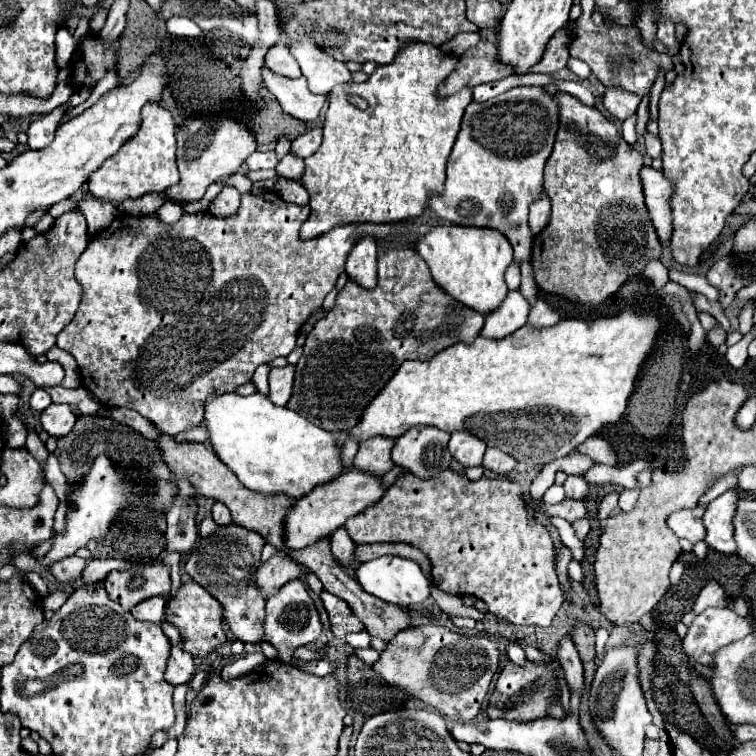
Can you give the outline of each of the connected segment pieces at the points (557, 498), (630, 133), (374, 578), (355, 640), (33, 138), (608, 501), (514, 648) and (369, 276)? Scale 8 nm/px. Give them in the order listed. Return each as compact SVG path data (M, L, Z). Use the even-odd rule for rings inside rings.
M554 484L554 486L550 486L548 490L546 490L546 494L544 494L544 502L546 504L556 504L556 502L562 502L564 500L564 488L562 486L558 486L558 484Z
M632 114L632 116L626 118L624 124L622 124L622 136L624 136L624 140L626 140L628 144L634 144L634 142L638 140L638 134L636 134L636 122L638 122L638 116Z
M380 556L376 560L370 560L370 562L364 562L358 570L356 570L356 576L358 576L358 584L372 596L384 600L384 602L390 602L390 604L396 604L400 608L408 608L412 604L422 604L428 600L430 596L430 590L428 590L428 580L426 576L422 574L420 566L414 562L414 560L406 560L406 558L400 558L400 556Z
M360 632L360 634L348 634L346 636L346 642L352 646L352 648L368 648L370 642L368 642L368 632Z
M58 108L52 110L52 112L48 112L48 114L36 116L28 124L28 130L26 130L26 134L28 134L28 146L32 150L46 148L52 142L52 138L54 138L54 132L56 132L56 126L58 126L60 118L62 118L62 112L58 112Z
M612 492L605 496L598 507L597 520L602 523L606 520L611 511L618 506L619 494L617 492Z
M508 642L507 644L507 655L509 659L518 664L518 666L523 666L526 663L526 655L522 648L513 642Z
M362 236L354 242L346 262L346 274L364 288L376 286L376 242L372 236Z

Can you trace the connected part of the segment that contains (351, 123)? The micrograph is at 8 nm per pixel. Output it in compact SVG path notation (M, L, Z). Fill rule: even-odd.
M410 40L398 50L392 64L378 66L366 82L332 88L322 146L310 158L306 158L306 170L300 178L300 184L306 186L306 190L310 192L312 208L310 218L300 228L300 238L316 238L340 224L388 224L416 218L426 210L428 192L442 192L446 160L460 130L462 114L472 102L472 90L460 90L460 94L452 94L450 98L438 94L440 82L448 78L448 74L456 68L458 60L460 56L444 52L442 46ZM348 94L364 98L368 102L368 108L360 110L358 106L352 106L352 102L348 102Z

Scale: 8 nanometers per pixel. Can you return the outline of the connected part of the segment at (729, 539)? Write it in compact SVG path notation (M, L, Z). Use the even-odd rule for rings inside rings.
M728 490L722 496L718 496L712 504L708 504L704 512L704 526L706 526L704 542L722 554L736 552L734 530L732 530L736 502L738 502L736 490Z

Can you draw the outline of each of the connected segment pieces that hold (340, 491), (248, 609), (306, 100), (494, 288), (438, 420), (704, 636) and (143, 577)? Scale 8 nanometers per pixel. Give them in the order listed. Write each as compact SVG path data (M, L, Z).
M354 468L324 486L316 486L312 494L306 494L304 498L294 500L294 506L288 510L284 518L284 546L290 550L302 550L304 546L310 546L312 542L320 542L320 538L330 536L350 516L356 516L366 506L376 504L382 498L382 494L384 494L384 488L380 486L380 478L366 472L358 472Z
M236 524L220 526L210 538L198 540L196 550L186 560L186 572L218 598L218 602L224 606L224 620L238 640L258 644L266 658L274 658L274 646L264 642L264 600L260 600L254 586L262 546L264 538L258 532L240 528Z
M266 64L262 66L262 80L270 94L278 100L282 110L292 118L298 118L306 124L314 122L326 102L326 96L316 96L308 90L308 82L302 78L282 78L282 74L272 72Z
M436 224L420 236L416 242L418 254L430 266L432 278L458 302L464 306L488 314L500 306L508 294L504 272L512 262L512 246L500 230L476 228L476 226L456 226L456 224Z
M624 310L624 312L618 312L616 316L602 316L602 318L590 318L590 320L584 320L584 318L566 318L566 320L558 322L556 326L540 328L540 330L538 328L530 328L530 326L522 326L520 330L516 330L514 334L510 334L510 336L506 336L502 340L490 340L490 338L484 338L484 336L478 336L472 344L458 342L456 346L448 346L448 350L438 352L430 360L424 360L424 362L406 360L396 370L396 374L392 376L392 380L388 380L388 384L384 386L384 390L380 390L380 394L368 404L368 410L364 410L364 414L360 416L360 422L352 430L340 430L340 432L336 432L336 442L342 448L348 438L354 438L356 442L364 442L364 440L374 438L374 436L400 438L408 428L422 424L422 426L440 428L440 430L450 432L450 434L454 430L470 432L470 434L478 436L480 440L484 440L486 446L494 446L494 448L506 450L518 462L532 464L532 466L544 466L544 464L548 464L548 462L552 462L556 458L566 456L572 448L580 446L586 438L590 438L592 434L596 434L604 424L616 424L620 420L620 416L626 410L628 396L632 394L634 380L636 380L636 376L640 372L640 366L642 366L644 358L650 354L650 350L654 346L654 340L656 340L656 336L658 336L658 332L662 328L664 328L664 320L660 316L654 316L654 314L648 314L648 312L642 312L642 314L638 312L636 314L634 310Z
M710 608L698 614L688 626L682 648L694 662L712 668L716 650L738 638L744 638L746 634L750 634L750 624L746 618L738 616L730 608Z
M164 564L138 570L114 570L106 576L106 592L124 610L132 610L138 602L170 592L170 572Z

